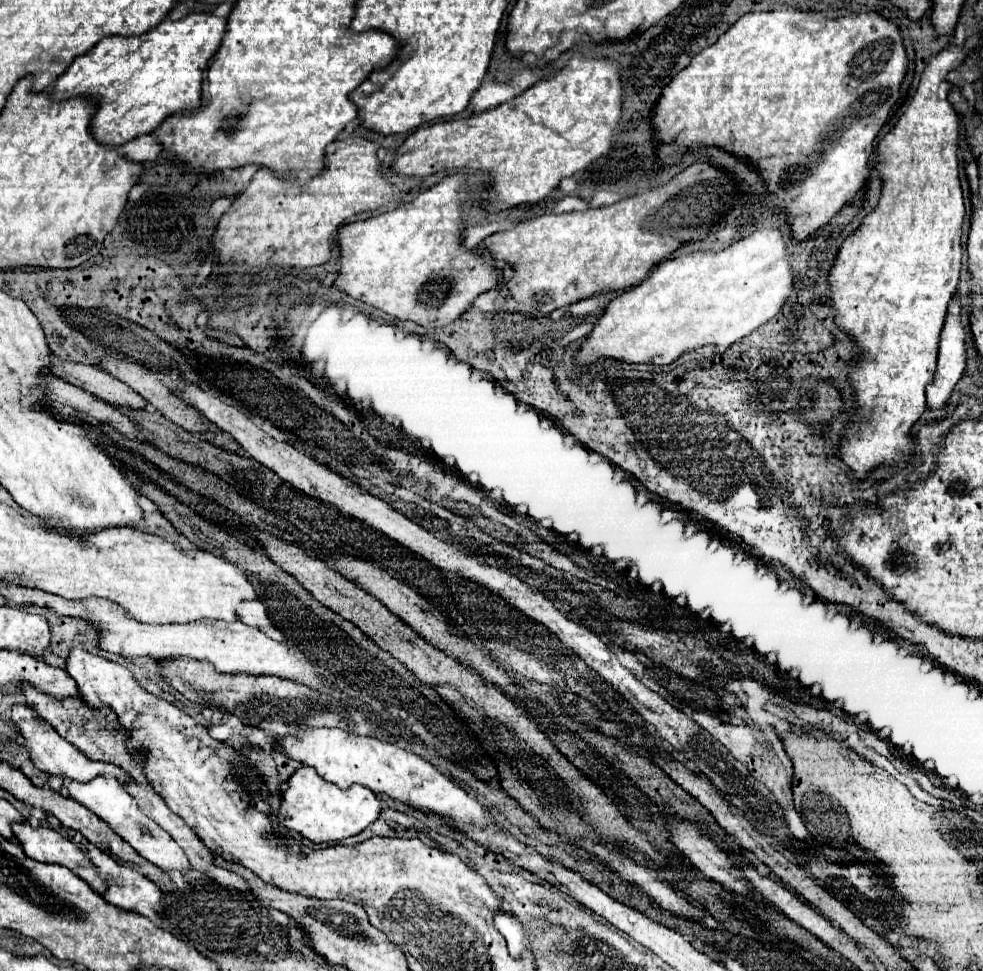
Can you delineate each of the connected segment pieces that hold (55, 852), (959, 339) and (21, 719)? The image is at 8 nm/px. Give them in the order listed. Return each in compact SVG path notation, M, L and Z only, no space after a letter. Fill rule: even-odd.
M20 822L12 826L12 832L16 840L22 844L24 852L36 860L36 862L50 862L60 864L72 870L78 878L88 882L92 890L98 894L104 894L104 884L96 876L96 870L92 870L92 864L86 860L84 852L78 848L78 844L64 838L60 832L52 828L42 826L30 826L28 822Z
M948 314L940 336L940 354L934 380L926 386L926 406L936 410L944 408L966 366L966 336L960 314Z
M14 704L12 706L12 722L16 726L16 730L24 736L26 740L26 750L30 754L30 758L34 760L34 764L46 772L46 774L52 774L52 776L62 776L62 778L72 778L72 780L78 780L78 782L90 782L92 778L100 776L100 774L110 774L114 776L116 780L128 780L128 774L114 766L114 764L108 764L108 762L92 762L88 760L84 754L80 754L70 742L66 742L54 726L50 726L48 722L44 722L36 712L32 712L30 706L24 706L24 704Z

